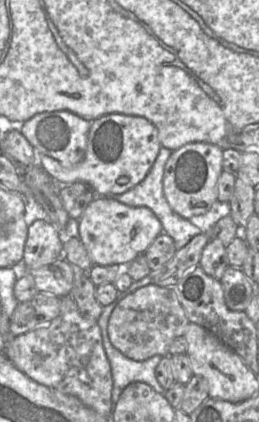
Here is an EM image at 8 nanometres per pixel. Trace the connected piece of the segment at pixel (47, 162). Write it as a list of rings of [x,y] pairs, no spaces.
[[[111,113],[91,122],[84,158],[74,167],[64,167],[48,155],[37,153],[37,163],[60,185],[82,182],[97,196],[122,194],[149,173],[161,149],[156,126],[143,116]]]

